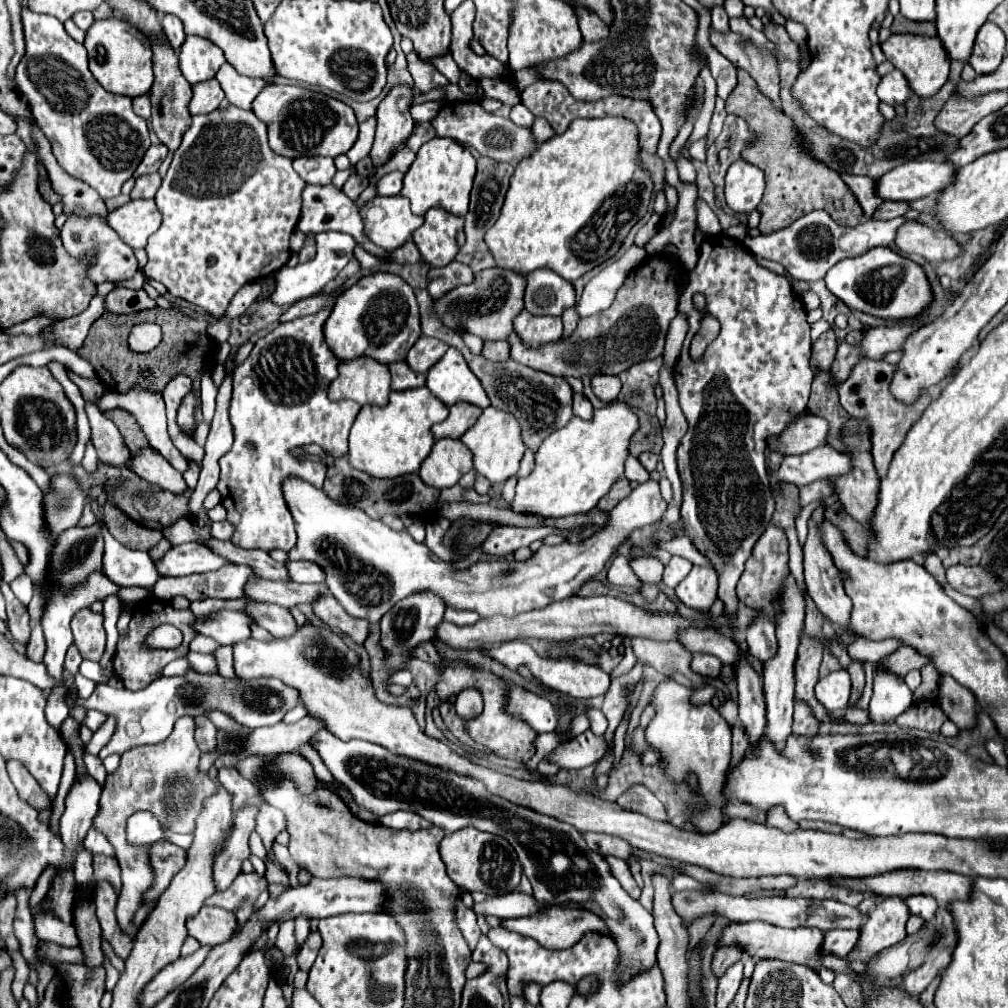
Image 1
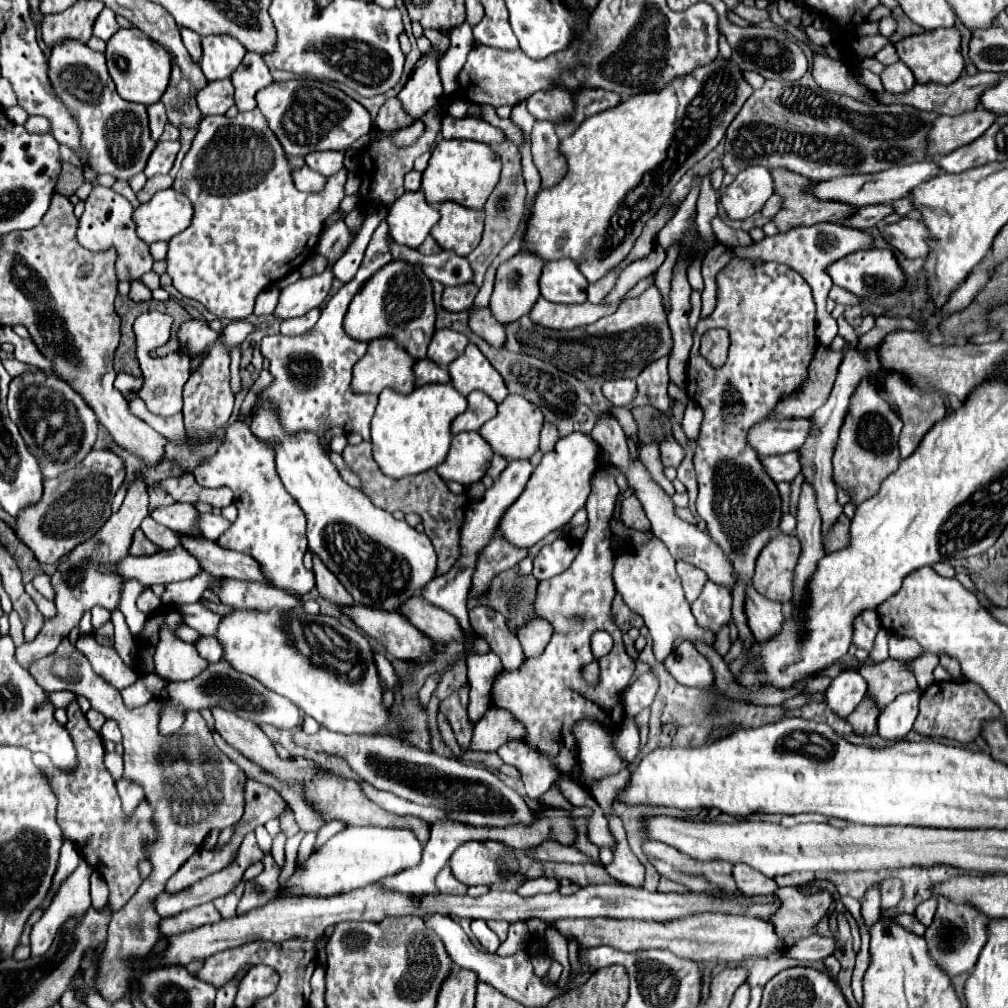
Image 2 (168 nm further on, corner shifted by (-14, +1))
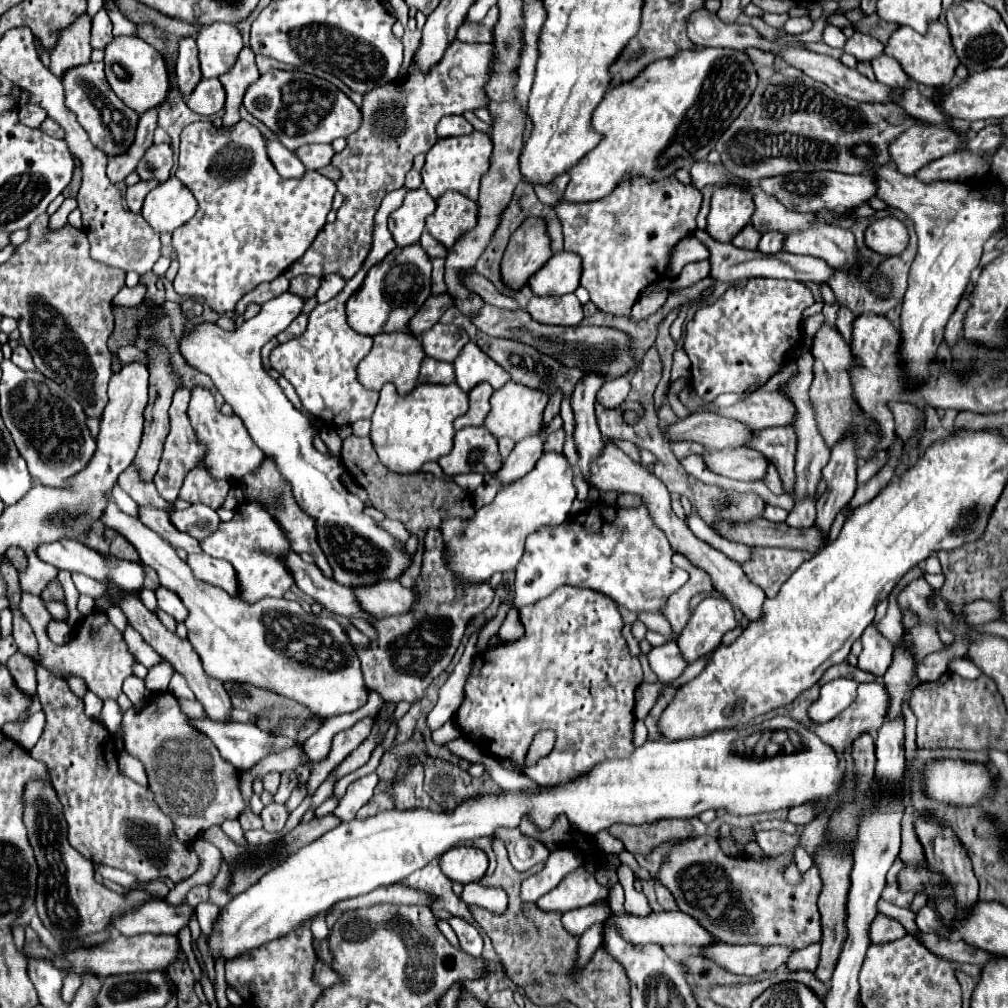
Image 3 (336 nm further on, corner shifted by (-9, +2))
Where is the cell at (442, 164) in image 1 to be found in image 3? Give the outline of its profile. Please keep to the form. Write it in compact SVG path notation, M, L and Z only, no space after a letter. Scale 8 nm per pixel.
M472 131L470 135L462 137L446 137L438 139L436 145L428 151L426 155L426 165L422 169L422 179L426 191L436 199L446 191L458 191L472 201L478 199L478 189L480 189L480 179L490 167L490 153L492 153L492 141L490 135Z

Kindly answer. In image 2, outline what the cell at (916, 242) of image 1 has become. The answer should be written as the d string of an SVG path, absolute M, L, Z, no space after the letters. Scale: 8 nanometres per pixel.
M903 218L897 224L885 226L881 236L891 246L901 250L907 258L925 258L925 254L931 252L931 248L929 248L931 238L921 220Z

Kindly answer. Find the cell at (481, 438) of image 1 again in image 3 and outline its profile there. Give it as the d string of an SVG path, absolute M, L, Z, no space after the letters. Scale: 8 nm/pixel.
M508 381L502 389L494 391L490 397L490 413L486 417L486 427L490 433L500 439L500 437L512 437L514 441L520 441L532 433L536 433L542 425L542 413L544 407L550 399L550 393L542 393L542 389L530 389L526 385L518 385L516 381Z

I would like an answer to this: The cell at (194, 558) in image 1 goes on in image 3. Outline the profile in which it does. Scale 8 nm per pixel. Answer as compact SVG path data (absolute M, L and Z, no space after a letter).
M62 539L62 541L54 541L54 543L42 543L38 547L38 557L46 563L52 563L56 569L78 571L78 573L84 573L96 581L114 581L116 585L122 585L124 589L138 591L142 587L142 581L144 581L144 569L140 567L140 563L122 561L122 559L116 559L112 555L104 557L104 555L88 549L86 545L82 545L78 541L70 541L70 539Z

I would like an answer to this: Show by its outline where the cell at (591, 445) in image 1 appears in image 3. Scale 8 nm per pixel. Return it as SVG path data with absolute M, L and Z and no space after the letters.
M544 453L526 477L502 487L492 503L478 509L470 519L448 517L442 521L440 531L444 537L444 557L450 571L466 583L484 583L494 573L516 569L522 553L524 539L544 525L560 525L566 521L576 489L572 485L572 467L564 455Z

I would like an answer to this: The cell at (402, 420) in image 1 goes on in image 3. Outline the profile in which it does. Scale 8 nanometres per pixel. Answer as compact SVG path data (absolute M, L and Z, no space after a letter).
M392 383L380 391L380 401L372 415L370 439L380 461L396 473L416 473L426 461L438 461L452 451L454 419L468 409L468 395L456 385L418 385L408 395L398 395Z

